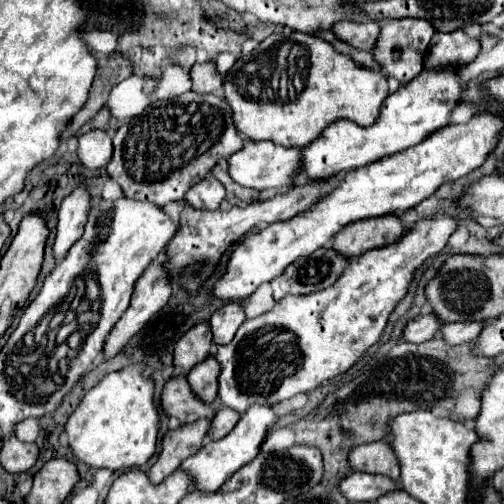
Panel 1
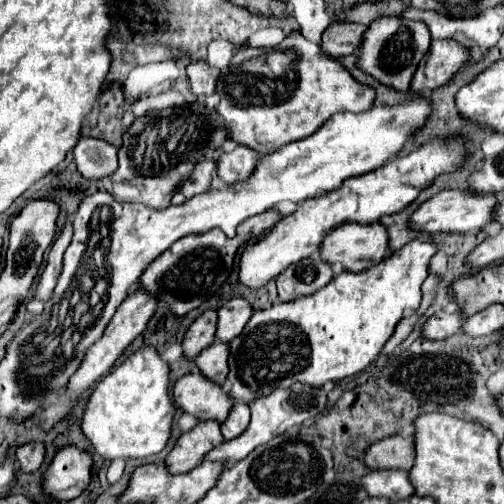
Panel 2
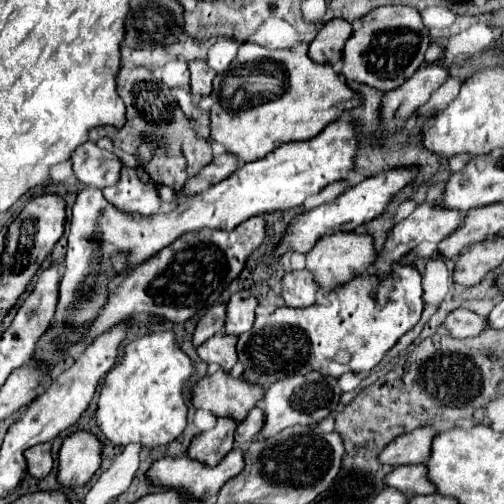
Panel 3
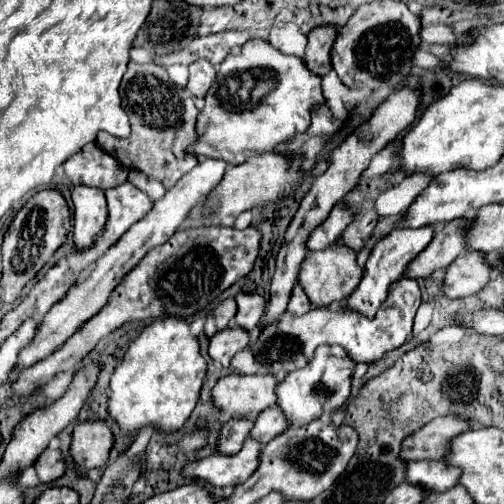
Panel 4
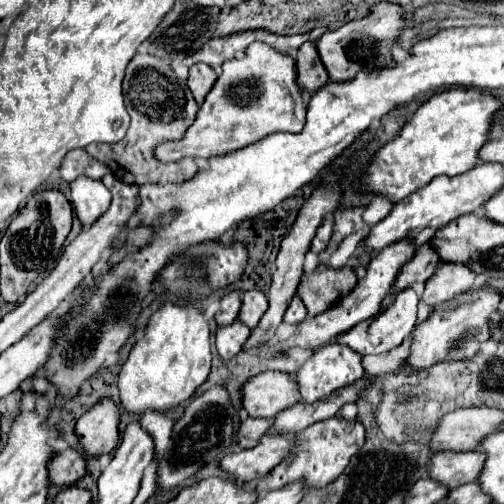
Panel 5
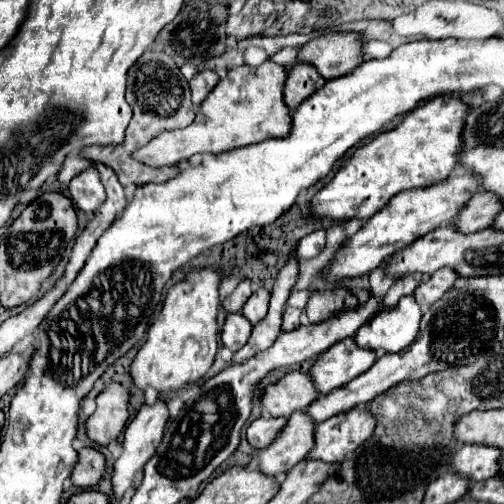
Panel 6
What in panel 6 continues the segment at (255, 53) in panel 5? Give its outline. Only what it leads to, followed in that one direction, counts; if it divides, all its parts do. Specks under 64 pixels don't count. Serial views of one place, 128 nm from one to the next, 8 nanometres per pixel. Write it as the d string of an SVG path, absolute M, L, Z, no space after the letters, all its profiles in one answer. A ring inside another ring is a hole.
M266 60L262 66L238 66L228 72L224 80L202 102L196 120L184 130L168 130L156 134L144 148L132 156L152 168L174 166L198 152L220 154L268 138L284 138L290 132L290 110L284 108L284 80L286 68Z

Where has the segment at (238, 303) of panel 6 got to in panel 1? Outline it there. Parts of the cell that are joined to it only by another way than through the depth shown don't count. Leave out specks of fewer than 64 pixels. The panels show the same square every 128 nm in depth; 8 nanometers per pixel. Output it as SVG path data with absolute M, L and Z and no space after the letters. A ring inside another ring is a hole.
M208 320L196 324L176 342L174 366L182 370L194 368L198 362L210 356L210 342L212 342L212 332L210 332Z

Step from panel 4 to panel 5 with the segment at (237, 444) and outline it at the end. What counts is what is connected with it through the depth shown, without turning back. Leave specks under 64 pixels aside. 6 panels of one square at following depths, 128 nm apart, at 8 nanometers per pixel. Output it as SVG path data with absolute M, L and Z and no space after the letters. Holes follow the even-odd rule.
M246 418L238 432L240 448L256 446L260 442L260 438L268 434L268 428L272 428L272 420L274 418Z

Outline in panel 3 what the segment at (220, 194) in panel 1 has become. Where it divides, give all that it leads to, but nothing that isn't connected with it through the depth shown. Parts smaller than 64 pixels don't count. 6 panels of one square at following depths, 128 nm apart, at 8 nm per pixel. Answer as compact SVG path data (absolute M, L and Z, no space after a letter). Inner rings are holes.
M124 66L118 76L118 94L126 104L126 126L122 130L114 130L112 126L100 126L94 130L98 130L98 134L102 136L108 136L120 150L134 156L138 156L140 144L148 142L152 146L152 160L142 162L142 168L154 180L180 190L186 178L198 174L212 160L210 142L196 136L190 120L172 98L170 88L164 82L154 80L150 70L140 66Z

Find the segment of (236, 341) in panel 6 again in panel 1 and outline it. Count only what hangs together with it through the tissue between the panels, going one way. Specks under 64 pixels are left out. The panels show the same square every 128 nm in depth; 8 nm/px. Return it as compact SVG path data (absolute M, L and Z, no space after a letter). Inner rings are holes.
M214 356L196 364L196 368L190 370L188 382L202 402L214 402L216 400L216 396L218 396L218 374L220 374L220 364Z

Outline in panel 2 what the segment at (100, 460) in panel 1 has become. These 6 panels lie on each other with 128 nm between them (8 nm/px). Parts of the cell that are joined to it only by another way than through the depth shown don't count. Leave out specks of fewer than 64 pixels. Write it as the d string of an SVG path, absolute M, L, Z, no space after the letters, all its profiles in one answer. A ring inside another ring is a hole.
M142 346L130 354L120 366L106 374L90 396L82 418L82 432L88 436L96 452L106 460L146 458L170 440L176 406L168 394L170 366L154 346Z

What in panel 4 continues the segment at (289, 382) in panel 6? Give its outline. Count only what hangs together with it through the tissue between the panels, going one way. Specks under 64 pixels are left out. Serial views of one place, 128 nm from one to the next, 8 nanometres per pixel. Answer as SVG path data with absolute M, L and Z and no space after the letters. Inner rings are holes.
M228 374L218 380L212 396L216 406L232 418L256 420L264 408L276 404L276 384L278 378L272 374Z

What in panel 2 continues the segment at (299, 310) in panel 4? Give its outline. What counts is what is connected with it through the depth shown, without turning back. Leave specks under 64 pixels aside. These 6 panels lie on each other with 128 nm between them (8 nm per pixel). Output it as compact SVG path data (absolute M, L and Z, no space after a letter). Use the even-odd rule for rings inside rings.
M300 260L288 266L278 278L278 296L282 302L292 302L304 296L310 296L324 288L332 280L332 266L322 260Z

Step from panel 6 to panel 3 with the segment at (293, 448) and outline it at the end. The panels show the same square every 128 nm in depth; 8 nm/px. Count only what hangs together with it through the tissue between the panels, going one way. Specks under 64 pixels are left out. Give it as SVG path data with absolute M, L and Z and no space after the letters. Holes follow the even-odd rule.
M240 448L232 450L218 466L206 466L206 464L200 464L188 456L182 456L182 458L160 458L156 464L152 464L148 476L150 480L158 480L162 486L166 488L176 488L176 490L184 490L188 494L192 494L194 498L200 498L200 500L208 500L212 496L216 496L220 492L220 488L232 478L232 476L238 476L240 470L244 468L244 452Z

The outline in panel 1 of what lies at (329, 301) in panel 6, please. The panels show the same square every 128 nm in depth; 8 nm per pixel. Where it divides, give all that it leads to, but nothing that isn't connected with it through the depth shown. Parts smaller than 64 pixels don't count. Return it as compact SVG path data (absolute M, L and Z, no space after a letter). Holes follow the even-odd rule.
M388 214L348 224L344 232L338 232L332 238L332 248L336 248L336 252L340 252L344 258L350 260L368 250L394 244L402 234L404 234L402 220L396 214Z

